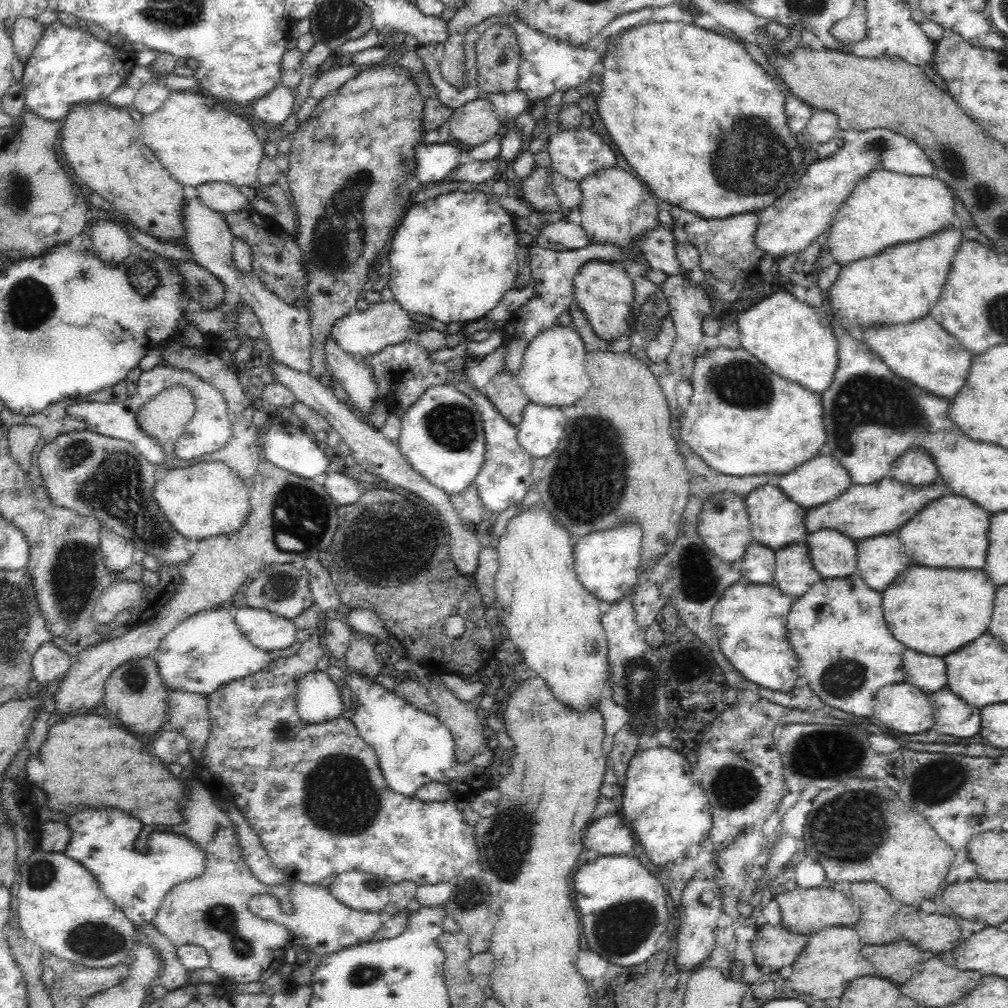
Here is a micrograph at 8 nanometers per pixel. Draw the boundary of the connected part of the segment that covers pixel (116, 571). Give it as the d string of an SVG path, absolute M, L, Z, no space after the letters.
M104 526L100 531L100 536L101 557L104 566L108 569L108 574L119 575L132 566L132 553L135 549L131 543Z

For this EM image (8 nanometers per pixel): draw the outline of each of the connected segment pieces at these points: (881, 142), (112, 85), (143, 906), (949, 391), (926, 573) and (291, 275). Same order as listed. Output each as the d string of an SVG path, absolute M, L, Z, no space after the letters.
M882 128L860 132L854 142L848 142L831 156L809 164L794 187L782 192L770 206L762 208L755 234L758 248L775 258L804 250L831 228L834 214L849 199L859 182L878 169L907 177L932 177L935 166L917 142L908 137Z
M58 19L47 25L40 42L24 67L21 83L25 90L25 106L35 116L44 118L48 122L62 121L68 115L70 106L74 106L78 102L102 102L104 99L108 99L110 94L124 83L125 78L136 64L136 60L136 54L125 52L118 46L101 42L85 27L79 30L66 28Z
M88 808L88 810L82 810L82 812L76 812L76 814L72 814L68 820L68 828L71 832L71 837L66 847L65 853L69 855L70 858L77 860L82 863L82 866L85 866L97 880L97 883L100 885L100 890L108 897L118 909L122 911L130 919L130 923L134 927L135 932L138 935L138 939L140 941L145 941L143 934L143 926L144 925L153 925L153 920L157 917L158 909L160 905L163 903L165 896L168 894L170 889L173 889L174 886L180 884L184 881L194 880L195 878L201 877L206 870L207 865L207 856L205 852L202 852L193 842L190 842L188 838L176 835L174 833L164 833L164 832L154 832L152 836L148 836L148 840L146 840L146 852L138 852L134 849L133 840L140 834L140 828L142 828L142 824L136 820L136 818L130 818L126 812L122 812L122 810L92 810L92 808Z
M931 314L908 324L889 327L864 327L863 330L859 331L858 335L882 358L886 366L889 366L890 370L894 371L894 374L913 382L930 394L936 394L940 398L953 399L965 385L974 355L962 346L958 338L947 333Z
M910 566L910 568L918 570L900 574L898 578L894 578L890 588L882 592L882 608L886 624L894 634L894 638L898 638L906 648L930 656L946 656L988 630L994 608L996 586L988 580L988 576L982 570L934 570L926 566Z
M251 206L238 212L223 214L223 218L235 238L250 245L253 254L252 273L257 280L262 281L270 292L279 296L286 304L296 306L295 302L306 295L306 277L302 271L300 247L293 235L284 231L275 219L258 215Z

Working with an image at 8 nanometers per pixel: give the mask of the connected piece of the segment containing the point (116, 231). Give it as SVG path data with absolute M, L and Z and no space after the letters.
M98 221L92 224L92 250L103 264L110 268L124 264L130 254L130 244L133 240L129 234L112 221Z

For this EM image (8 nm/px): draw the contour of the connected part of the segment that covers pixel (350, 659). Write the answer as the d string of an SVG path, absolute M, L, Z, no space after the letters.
M355 635L350 641L345 663L358 673L367 677L376 677L379 674L379 664L376 660L376 644L368 638Z

